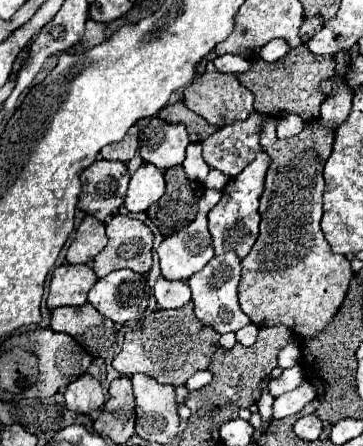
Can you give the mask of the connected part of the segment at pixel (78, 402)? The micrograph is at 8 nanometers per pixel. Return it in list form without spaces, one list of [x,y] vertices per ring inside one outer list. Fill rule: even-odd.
[[[82,374],[74,382],[70,382],[64,396],[66,396],[68,410],[80,412],[80,414],[88,414],[90,410],[98,410],[104,404],[102,386],[90,374]]]

